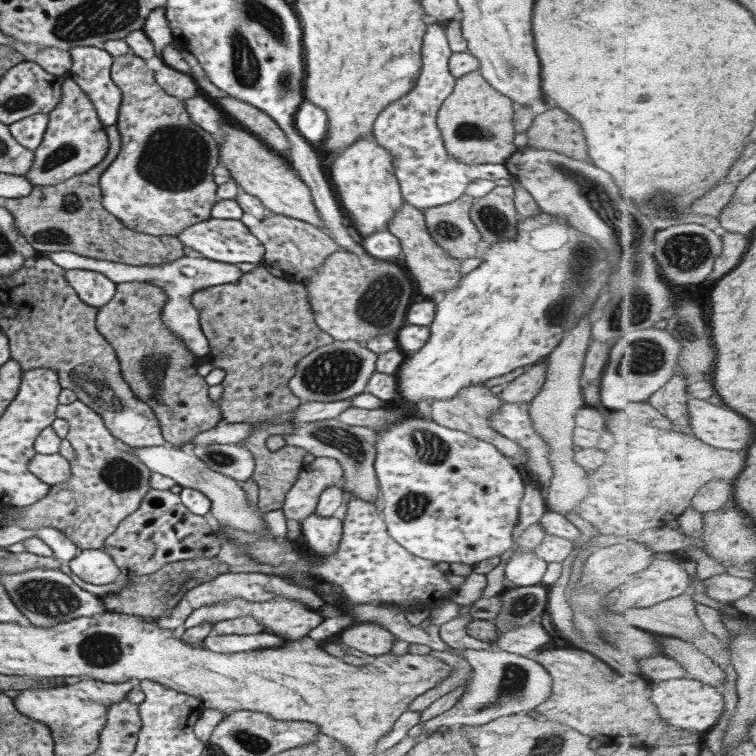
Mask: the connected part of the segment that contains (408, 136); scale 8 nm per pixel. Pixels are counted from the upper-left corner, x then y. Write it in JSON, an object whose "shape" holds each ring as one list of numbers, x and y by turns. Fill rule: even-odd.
{"shape":[[445,24,428,25,421,48,423,65,416,85,401,99,386,106,373,124,372,134,378,144,394,157,393,165,403,200,422,210,455,201,465,194,466,187,473,180,494,181,511,176,503,164,466,165,446,150,437,127,437,114,444,99,455,88,456,79,449,69,451,53]]}

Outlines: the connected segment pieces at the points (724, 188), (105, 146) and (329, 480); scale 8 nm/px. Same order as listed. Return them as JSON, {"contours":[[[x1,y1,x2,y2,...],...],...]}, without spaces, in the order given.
{"contours":[[[741,182,721,184,719,187,708,192,706,196,700,197,695,201,688,212,720,219,725,208,732,202,740,185]],[[71,79,62,85,59,105,49,112,47,129,41,145,35,150,35,159,25,177,34,187,54,186,84,174,94,168,109,151,110,141,106,127,101,123,89,96]],[[316,457,310,464,303,464,297,481,286,494,281,508,285,517,302,521,316,510,324,490,343,481,343,469,334,458]]]}

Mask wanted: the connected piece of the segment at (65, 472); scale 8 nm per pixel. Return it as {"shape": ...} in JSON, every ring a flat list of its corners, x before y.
{"shape":[[59,453,36,454,28,463,28,469,51,488,54,484,62,484,71,477,70,464]]}

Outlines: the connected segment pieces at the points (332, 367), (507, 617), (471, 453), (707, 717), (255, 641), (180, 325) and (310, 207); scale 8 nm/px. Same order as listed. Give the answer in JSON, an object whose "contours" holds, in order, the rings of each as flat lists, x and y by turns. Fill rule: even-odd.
{"contours":[[[354,340,332,341,314,349,297,363,296,374,289,380,289,389,308,402,336,402,364,393,370,377,377,371,377,354]],[[543,585,506,589,500,595,501,610,492,622,500,636,519,626,539,620,547,610,549,592]],[[422,416,422,418,414,418,414,420,410,420,410,418,399,420,398,423,378,431,378,443,374,446,376,447,374,470,378,479,379,505,381,506,380,512,383,521,386,523,389,535,414,556,445,566,460,563,473,567,482,561,494,557,499,558,501,554,504,554,506,550,510,550,515,545,516,542,513,539,512,531,518,522,518,505,520,505,524,496,525,485,520,477,520,472,516,467,513,467,512,460,503,456,492,444,473,438,464,432,459,432,458,429,442,427,436,424,435,421,430,420,430,418]],[[684,677,660,682,652,682,654,702,658,704,662,718,674,729,710,731,725,715,726,700,723,691,711,684]],[[258,633,250,635,239,634,209,634,203,640,203,646,208,650,219,653,246,652,261,648,274,648,282,645,282,638,272,633]],[[48,252,44,256,50,257,58,266,66,270,88,269,101,272,116,284,146,281,164,289,167,294,167,302,165,302,161,312,164,324,175,334,175,337,180,337,186,343,187,349,197,358,198,364,207,360,211,347,204,330,201,328,199,312,194,308,190,297,194,292,211,286,235,283,243,275,238,265,213,261,206,257,192,258,184,256,168,264,136,267,118,262,96,260,89,256,80,256,74,252]],[[223,125,224,143,219,144,219,161,230,170,240,190,260,199,272,213,289,216,314,227,324,227,322,217,312,198,310,187,301,180,291,164,275,150,267,147,261,139,250,132]]]}

